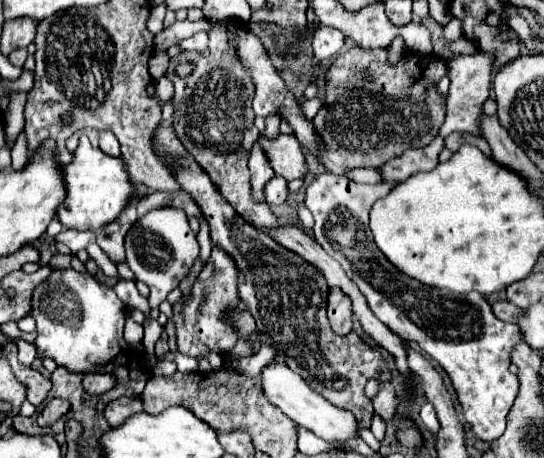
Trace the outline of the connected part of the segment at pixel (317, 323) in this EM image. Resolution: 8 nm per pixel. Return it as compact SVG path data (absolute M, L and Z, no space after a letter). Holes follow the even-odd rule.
M173 101L163 105L163 119L159 131L155 133L155 149L161 153L171 153L181 157L177 161L175 173L181 187L197 201L203 217L211 227L211 239L215 245L225 249L239 267L239 297L255 317L259 335L269 343L279 359L299 373L307 385L323 395L327 401L341 409L355 413L361 427L369 427L373 419L373 405L365 397L363 387L369 377L381 381L391 381L387 359L379 349L369 347L359 335L335 335L327 321L327 293L329 285L325 277L303 257L291 253L277 245L271 237L259 233L255 227L237 217L235 209L221 197L217 187L211 183L209 175L195 163L195 159L185 151L181 141L173 131ZM295 349L295 353L291 353Z

